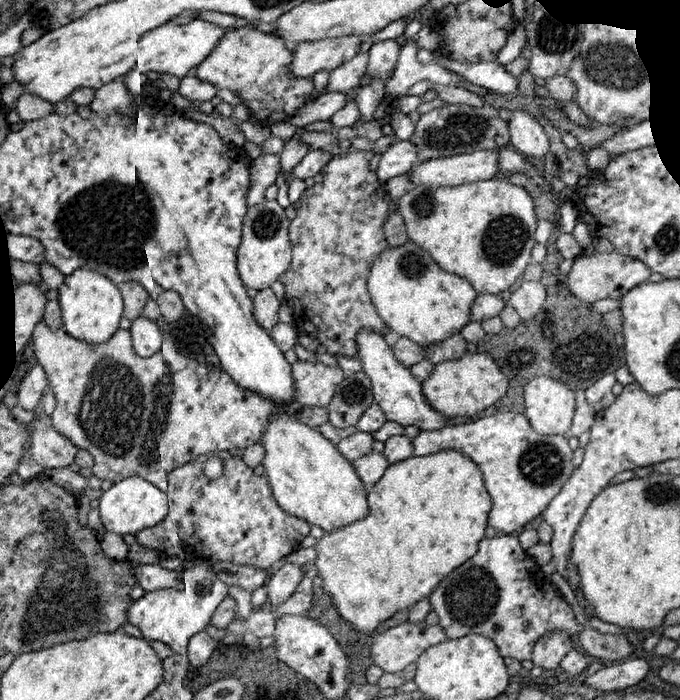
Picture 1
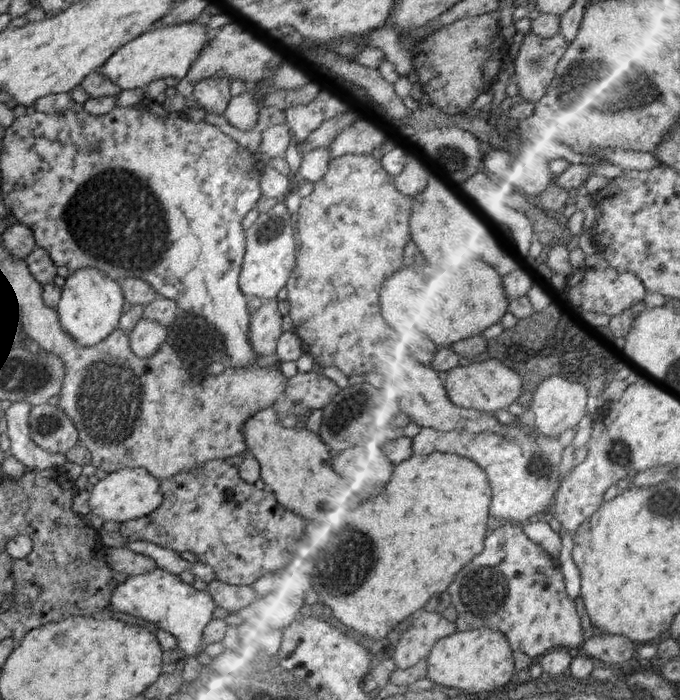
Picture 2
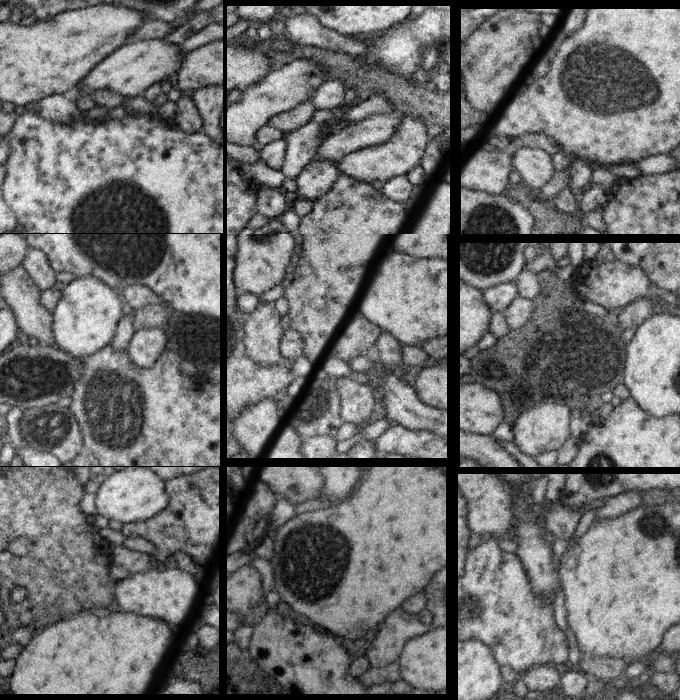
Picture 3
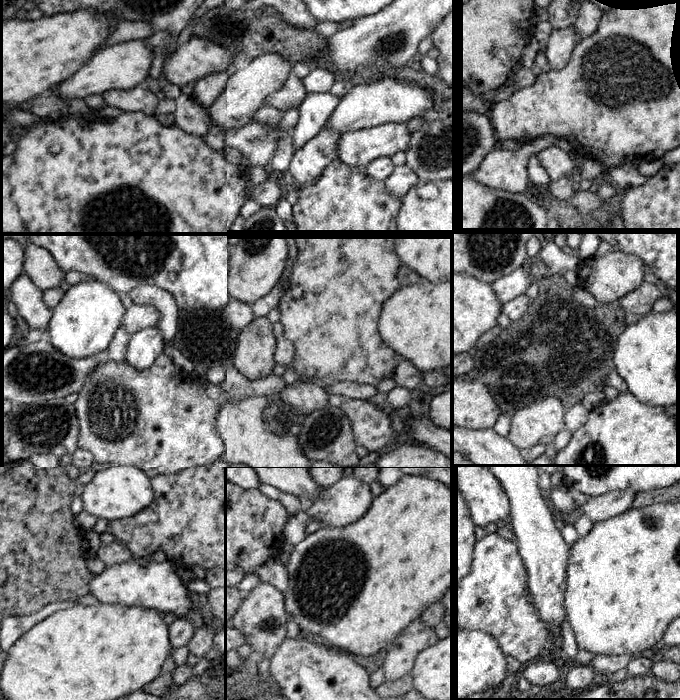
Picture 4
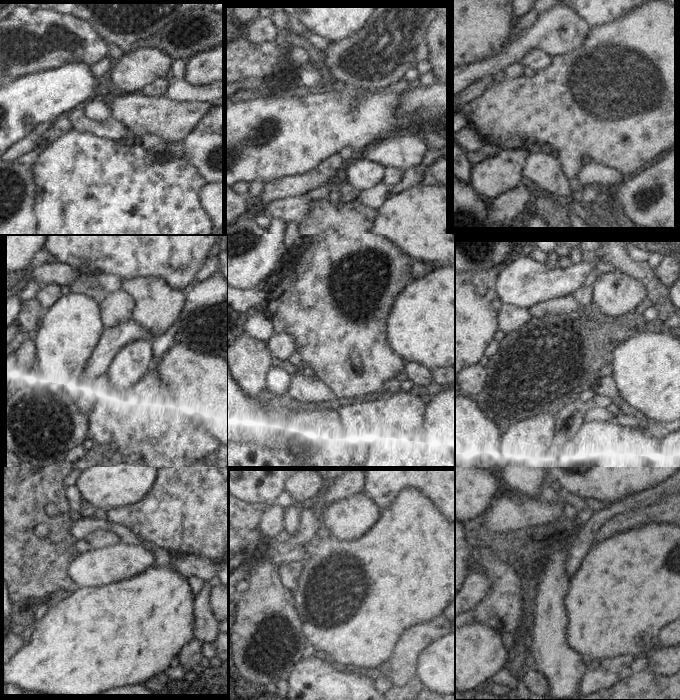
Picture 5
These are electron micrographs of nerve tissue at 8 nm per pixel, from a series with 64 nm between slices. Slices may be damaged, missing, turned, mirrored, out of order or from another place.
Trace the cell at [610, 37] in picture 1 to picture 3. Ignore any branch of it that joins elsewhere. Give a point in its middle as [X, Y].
[626, 88]

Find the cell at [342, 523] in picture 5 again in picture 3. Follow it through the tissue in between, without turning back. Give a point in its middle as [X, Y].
[340, 474]

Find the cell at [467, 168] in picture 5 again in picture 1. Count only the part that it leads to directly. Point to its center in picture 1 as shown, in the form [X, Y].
[455, 130]

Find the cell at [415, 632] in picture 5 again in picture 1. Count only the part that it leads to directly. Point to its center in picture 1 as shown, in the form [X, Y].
[399, 648]

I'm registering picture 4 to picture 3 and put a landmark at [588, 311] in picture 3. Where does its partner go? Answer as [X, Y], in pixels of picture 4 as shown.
[587, 304]

